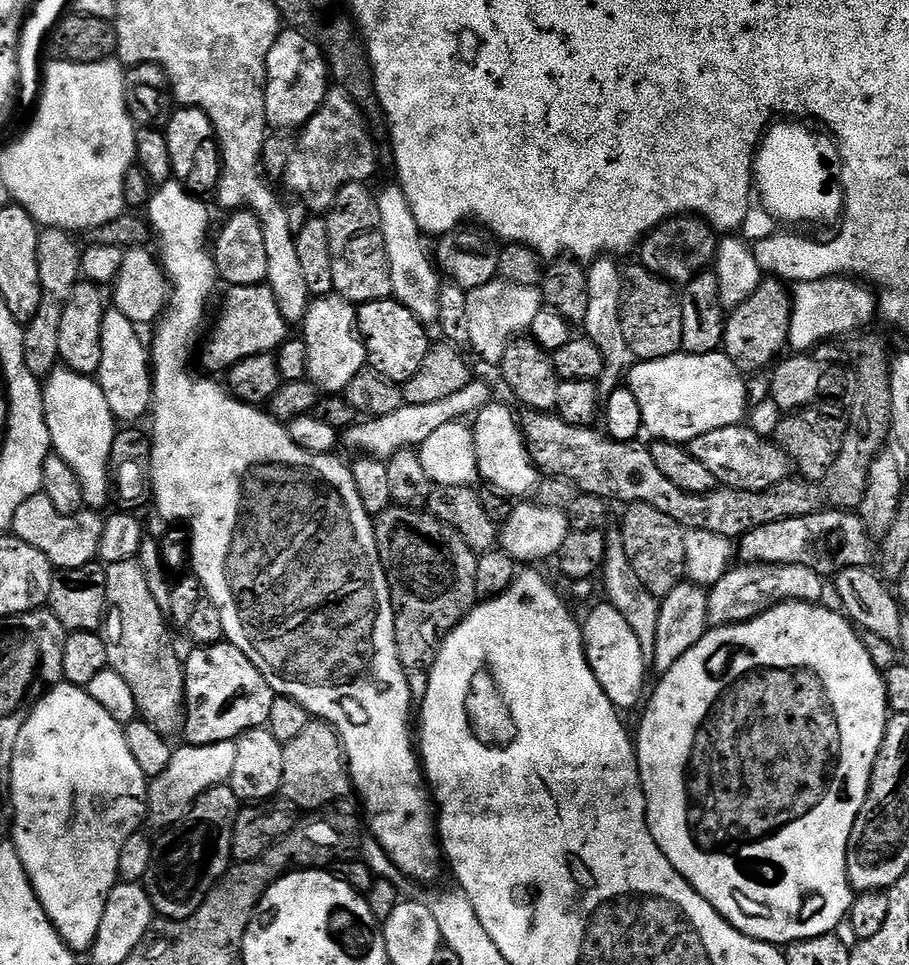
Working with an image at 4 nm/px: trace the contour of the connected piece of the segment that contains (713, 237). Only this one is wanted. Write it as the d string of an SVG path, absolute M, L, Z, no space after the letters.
M699 215L672 216L669 220L663 220L657 228L650 229L640 241L638 260L652 275L660 276L673 286L683 286L715 261L717 243L717 233Z

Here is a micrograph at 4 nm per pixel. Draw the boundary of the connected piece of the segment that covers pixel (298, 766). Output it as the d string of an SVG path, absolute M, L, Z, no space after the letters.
M319 718L309 719L306 730L283 747L280 792L289 805L297 809L324 810L353 791L352 777L348 775L348 757L344 755L344 741L331 724Z

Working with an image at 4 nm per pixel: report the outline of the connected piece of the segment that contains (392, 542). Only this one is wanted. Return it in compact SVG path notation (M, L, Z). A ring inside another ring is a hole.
M389 507L375 517L376 545L384 573L392 595L394 630L398 658L405 669L427 669L436 660L444 639L460 625L464 617L476 607L476 579L478 578L478 556L466 546L462 534L434 518L427 510Z

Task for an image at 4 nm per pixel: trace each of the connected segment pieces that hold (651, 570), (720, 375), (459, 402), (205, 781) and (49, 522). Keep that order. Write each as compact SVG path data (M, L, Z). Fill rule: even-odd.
M649 504L627 505L624 524L619 525L622 546L626 550L626 558L638 574L638 582L646 586L652 596L662 598L674 590L686 576L684 563L686 563L685 529L681 528L674 518L666 518L662 510L654 510Z
M681 350L666 358L633 363L626 373L626 387L637 399L645 433L649 432L656 440L687 445L702 434L710 434L710 430L722 430L722 426L734 426L745 419L750 408L750 399L748 400L748 388L743 379L745 377L740 369L734 366L734 362L730 362L730 358L723 351L689 356Z
M476 378L471 384L462 386L462 390L458 390L458 394L450 394L450 398L442 398L442 402L426 402L425 404L406 402L398 410L394 410L394 414L357 422L343 433L342 440L343 443L345 440L356 451L356 454L375 457L377 460L386 462L403 448L419 449L420 445L426 442L426 438L430 438L430 434L434 434L434 430L439 430L440 427L447 424L463 421L465 418L475 417L476 413L483 410L492 399L491 390L480 381L480 378Z
M227 740L214 742L210 746L185 743L184 748L177 747L170 758L170 766L166 766L162 774L151 777L148 785L147 823L152 823L156 830L167 830L184 817L196 799L206 794L206 790L229 783L238 755L236 743L236 740Z
M46 495L31 496L18 506L14 513L11 535L18 537L26 546L34 546L34 550L42 550L52 563L53 569L84 568L99 557L100 543L105 517L96 510L81 510L73 516L58 514L54 502Z

